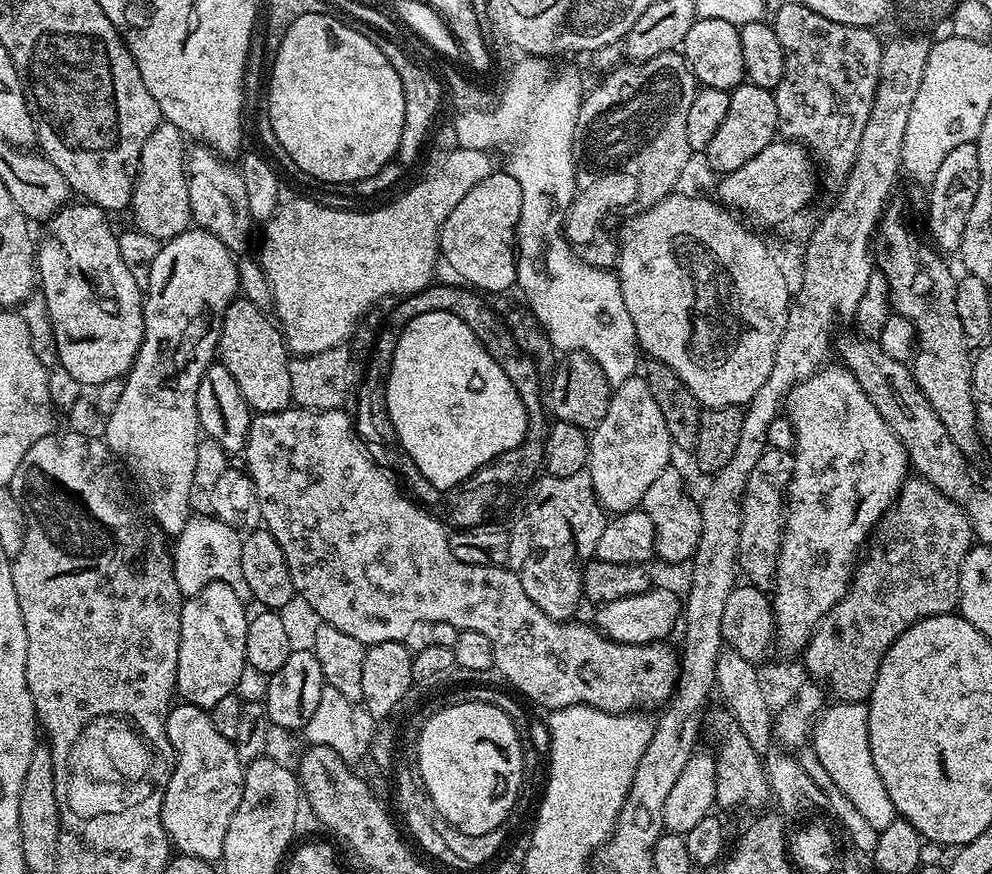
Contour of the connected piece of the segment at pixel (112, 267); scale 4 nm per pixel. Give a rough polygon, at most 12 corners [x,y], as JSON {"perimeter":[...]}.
{"perimeter":[[69,202],[35,249],[59,365],[123,377],[142,284],[109,213]]}

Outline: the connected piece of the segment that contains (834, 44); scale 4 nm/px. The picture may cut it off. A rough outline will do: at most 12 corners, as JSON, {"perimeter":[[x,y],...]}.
{"perimeter":[[798,2],[777,10],[779,135],[839,190],[884,44]]}

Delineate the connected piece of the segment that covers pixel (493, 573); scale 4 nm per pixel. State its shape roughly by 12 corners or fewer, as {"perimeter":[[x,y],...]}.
{"perimeter":[[253,415],[296,596],[365,646],[450,622],[544,710],[668,704],[677,649],[458,562],[353,417]]}

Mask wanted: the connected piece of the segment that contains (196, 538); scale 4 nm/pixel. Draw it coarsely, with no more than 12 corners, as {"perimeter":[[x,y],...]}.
{"perimeter":[[188,519],[172,548],[181,597],[233,583],[233,525]]}

